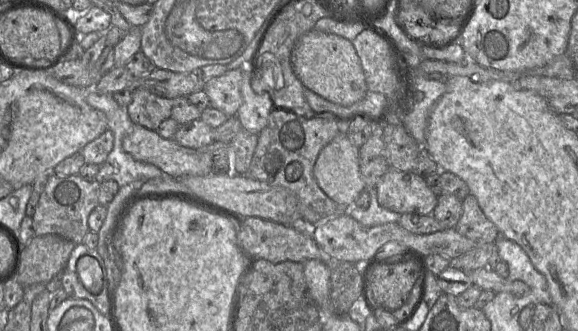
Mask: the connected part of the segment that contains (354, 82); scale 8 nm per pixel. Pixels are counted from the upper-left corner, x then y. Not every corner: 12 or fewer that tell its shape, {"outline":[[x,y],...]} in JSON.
{"outline":[[315,29],[291,64],[304,87],[351,106],[367,92],[352,41]]}

